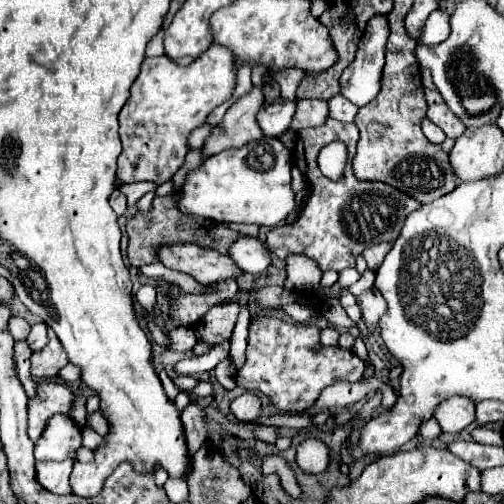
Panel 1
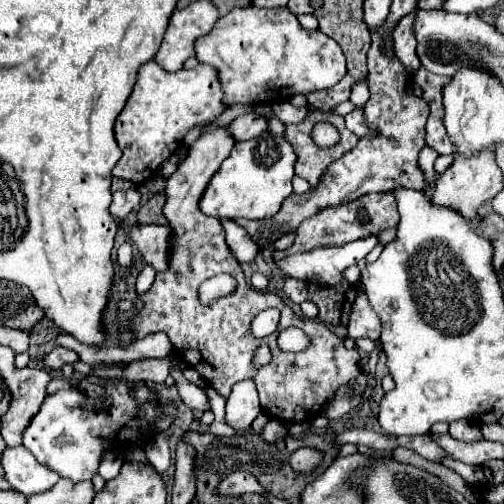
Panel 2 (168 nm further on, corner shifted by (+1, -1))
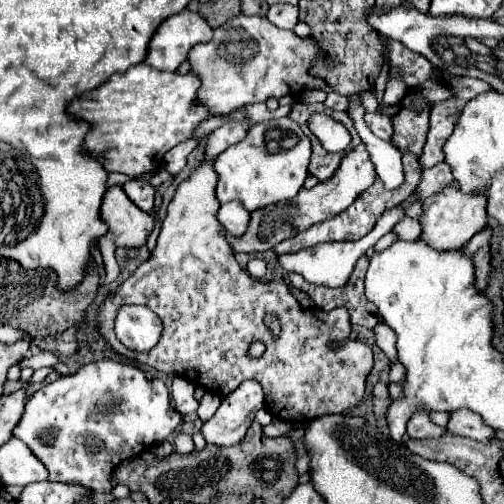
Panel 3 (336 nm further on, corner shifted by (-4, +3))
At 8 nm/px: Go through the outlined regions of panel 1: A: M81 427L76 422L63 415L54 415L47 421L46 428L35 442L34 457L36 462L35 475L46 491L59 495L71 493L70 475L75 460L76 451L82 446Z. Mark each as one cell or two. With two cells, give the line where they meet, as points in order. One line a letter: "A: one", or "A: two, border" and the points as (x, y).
A: two, border (74, 459), (55, 460), (37, 461)

